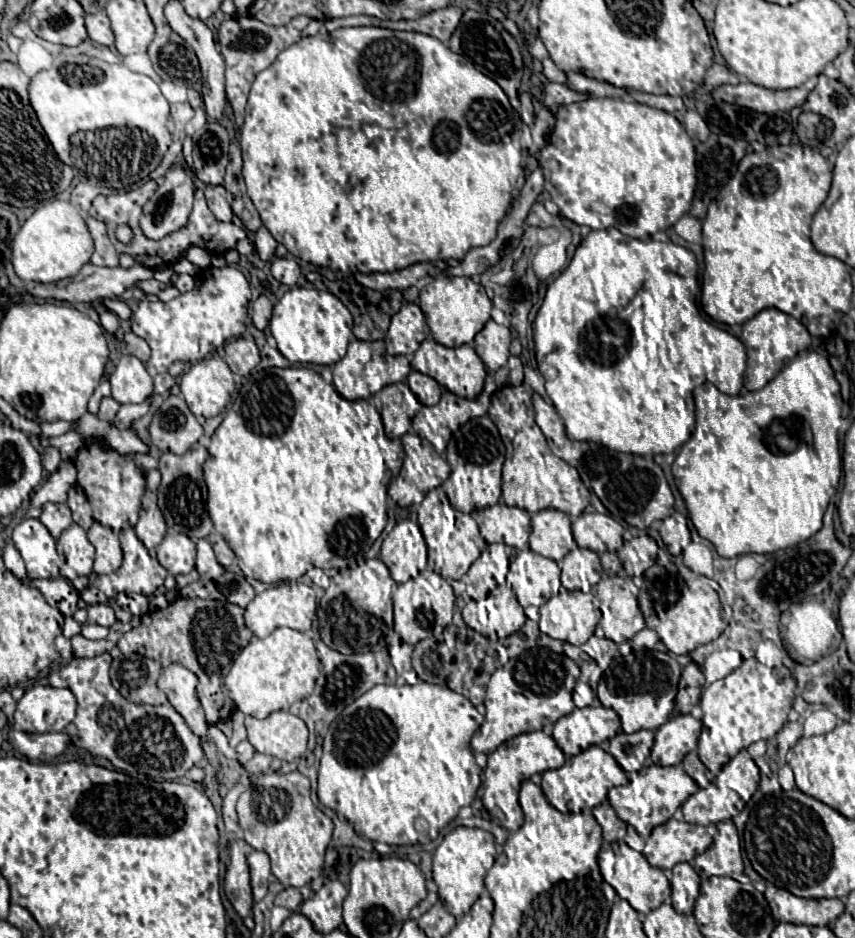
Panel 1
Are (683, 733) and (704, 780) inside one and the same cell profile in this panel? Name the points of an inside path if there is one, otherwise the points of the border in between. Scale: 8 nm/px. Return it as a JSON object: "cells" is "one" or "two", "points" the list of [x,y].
{"cells":"two","points":[[681,765],[683,759],[690,752],[692,752],[692,750],[696,749]]}

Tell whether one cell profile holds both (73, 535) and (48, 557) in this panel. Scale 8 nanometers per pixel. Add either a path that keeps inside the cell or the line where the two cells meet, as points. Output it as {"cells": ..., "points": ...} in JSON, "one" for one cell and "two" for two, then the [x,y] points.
{"cells":"two","points":[[55,539],[56,550],[58,551],[58,554],[61,558],[59,567],[61,577]]}

